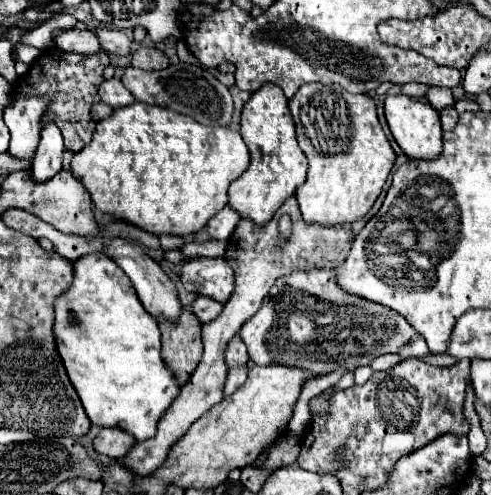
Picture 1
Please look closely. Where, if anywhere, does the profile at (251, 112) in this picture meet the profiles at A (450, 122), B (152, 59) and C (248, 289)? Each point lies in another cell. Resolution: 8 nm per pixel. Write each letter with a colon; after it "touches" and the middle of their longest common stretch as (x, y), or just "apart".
A: apart
B: apart
C: touches (271, 219)

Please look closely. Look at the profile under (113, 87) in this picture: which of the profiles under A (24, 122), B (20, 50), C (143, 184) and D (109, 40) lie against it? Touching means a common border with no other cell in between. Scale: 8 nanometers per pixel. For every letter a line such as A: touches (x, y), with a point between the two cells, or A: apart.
A: apart
B: apart
C: touches (125, 105)
D: apart

